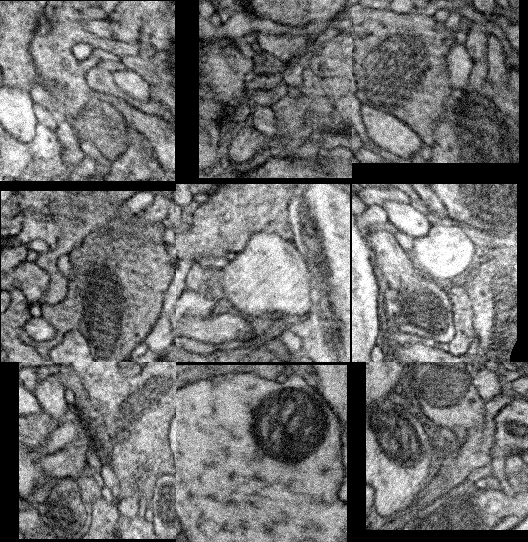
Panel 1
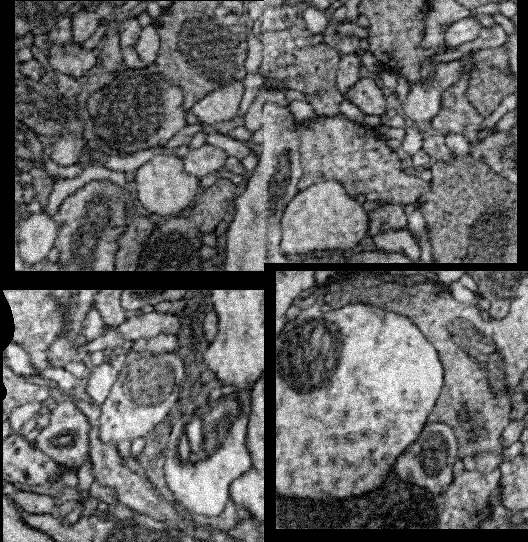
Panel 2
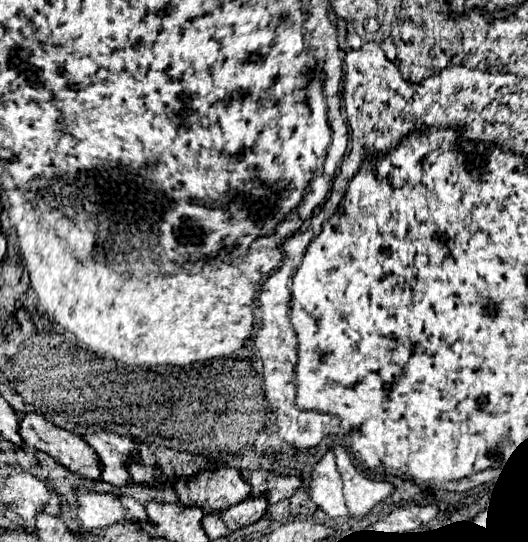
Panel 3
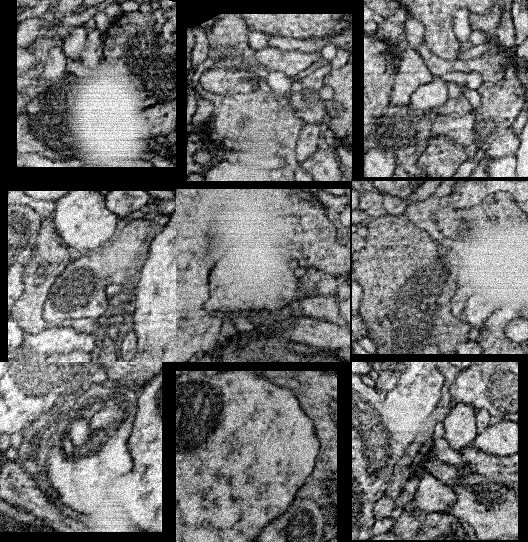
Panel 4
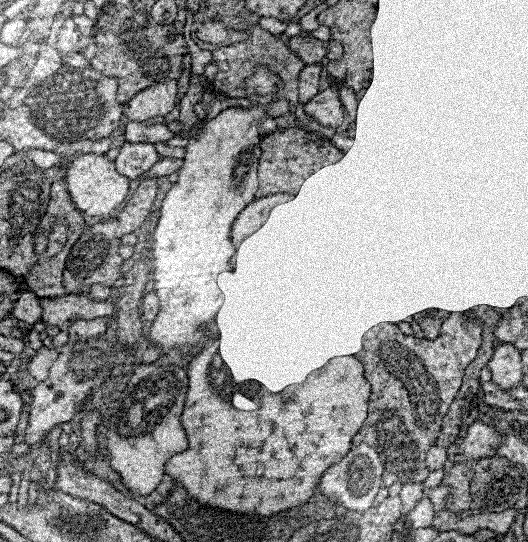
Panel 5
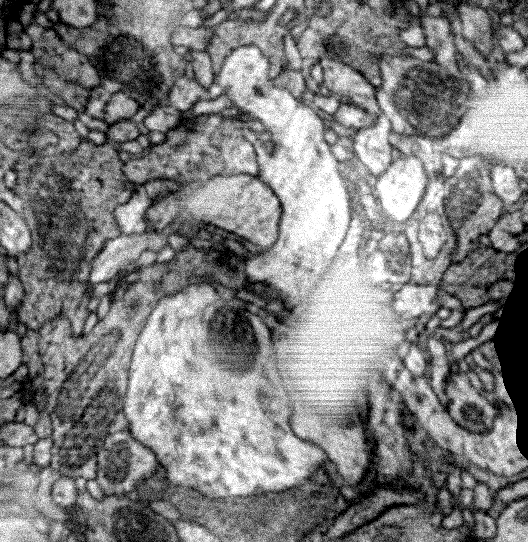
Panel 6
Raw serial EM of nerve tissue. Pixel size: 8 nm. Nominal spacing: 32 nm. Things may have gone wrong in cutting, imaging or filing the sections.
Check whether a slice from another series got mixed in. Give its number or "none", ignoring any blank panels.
3

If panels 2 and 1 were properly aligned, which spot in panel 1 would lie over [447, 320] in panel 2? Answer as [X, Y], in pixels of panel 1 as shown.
[175, 376]

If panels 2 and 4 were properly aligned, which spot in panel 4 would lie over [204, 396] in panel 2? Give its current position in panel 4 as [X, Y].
[91, 395]

